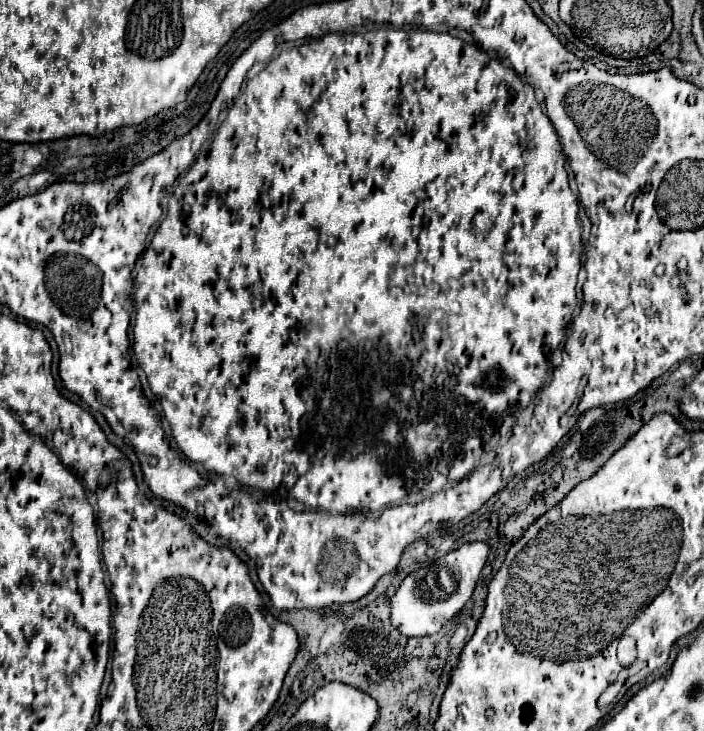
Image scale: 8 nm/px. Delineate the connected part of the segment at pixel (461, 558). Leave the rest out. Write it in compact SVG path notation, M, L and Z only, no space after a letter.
M471 542L441 556L431 566L423 566L407 574L389 602L391 624L405 636L437 634L441 626L447 620L451 620L471 598L481 568L487 562L487 554L489 554L489 546L485 542Z

